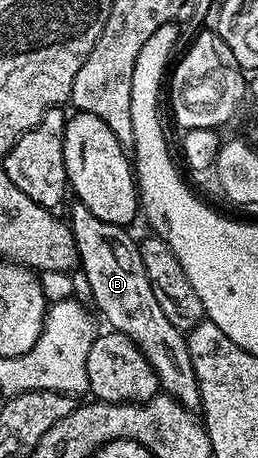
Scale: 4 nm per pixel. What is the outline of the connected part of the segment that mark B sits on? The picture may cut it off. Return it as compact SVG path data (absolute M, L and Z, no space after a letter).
M75 203L73 207L68 223L76 242L81 275L85 276L90 287L93 307L102 311L103 318L110 323L107 325L113 331L132 338L152 366L165 395L174 397L188 409L201 409L200 386L196 382L196 370L192 370L192 358L188 358L186 336L168 322L156 302L141 262L139 241L133 240L123 225L96 218L96 214L83 204Z

